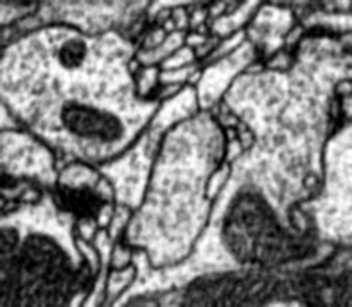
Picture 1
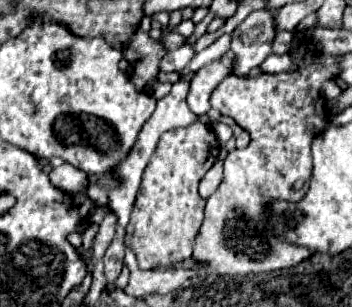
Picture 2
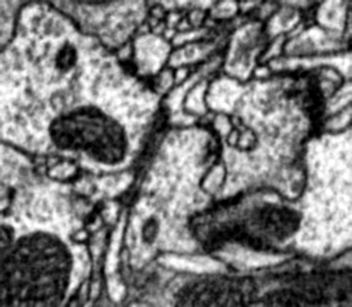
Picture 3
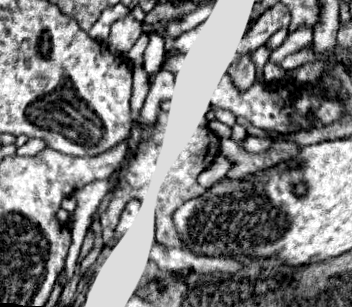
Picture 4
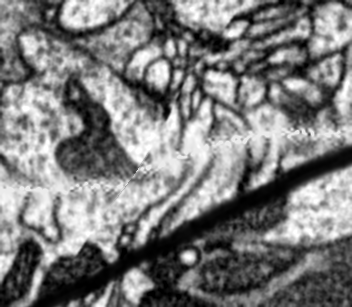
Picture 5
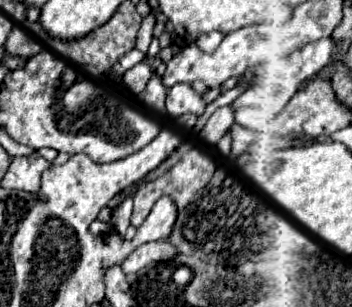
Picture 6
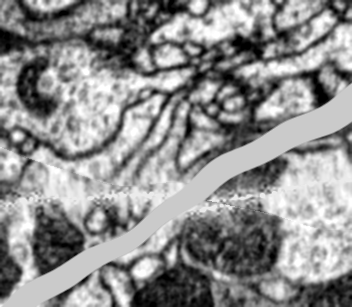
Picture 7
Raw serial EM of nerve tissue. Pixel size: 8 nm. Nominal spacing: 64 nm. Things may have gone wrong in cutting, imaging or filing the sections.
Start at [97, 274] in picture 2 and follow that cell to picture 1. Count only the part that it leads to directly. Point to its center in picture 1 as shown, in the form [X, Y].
[119, 223]

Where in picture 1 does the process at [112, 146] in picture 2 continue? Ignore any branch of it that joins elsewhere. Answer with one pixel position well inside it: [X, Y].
[74, 90]

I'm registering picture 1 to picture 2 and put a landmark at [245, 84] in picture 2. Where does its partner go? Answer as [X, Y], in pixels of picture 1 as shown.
[256, 81]

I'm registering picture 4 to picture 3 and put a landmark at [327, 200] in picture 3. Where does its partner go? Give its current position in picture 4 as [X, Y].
[337, 205]

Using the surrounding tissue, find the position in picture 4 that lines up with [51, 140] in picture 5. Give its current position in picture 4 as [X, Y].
[20, 96]

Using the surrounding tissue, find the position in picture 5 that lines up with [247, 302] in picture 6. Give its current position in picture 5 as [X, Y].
[251, 285]

